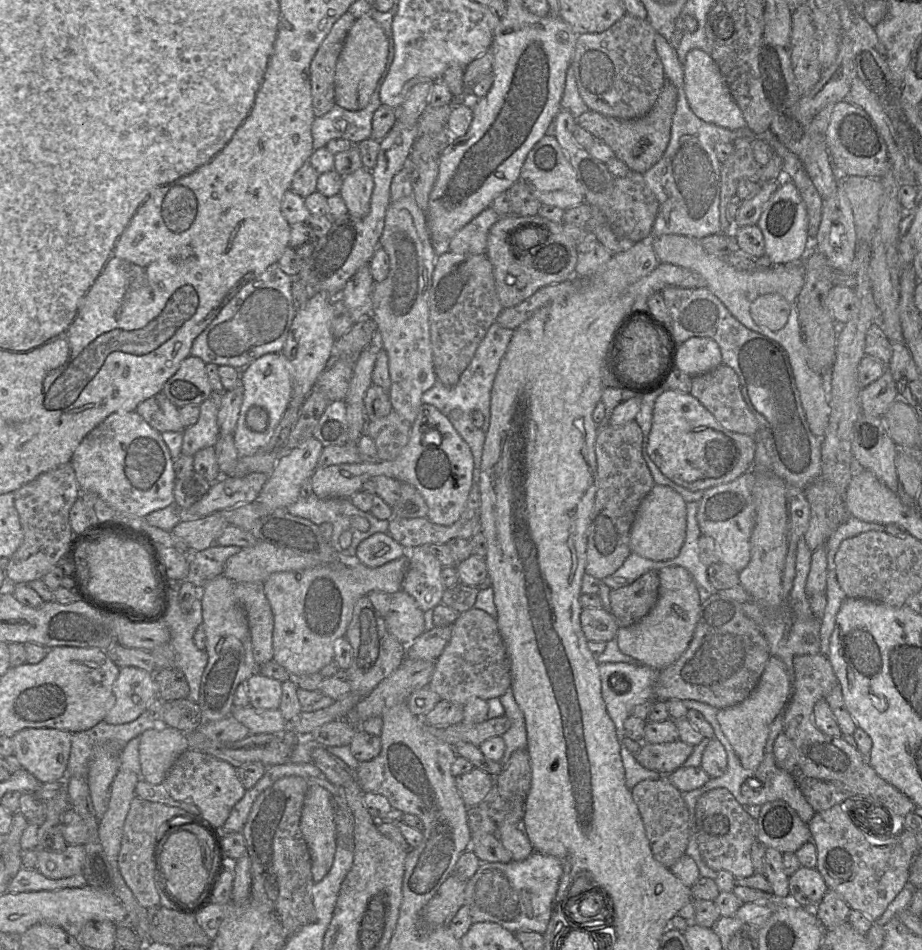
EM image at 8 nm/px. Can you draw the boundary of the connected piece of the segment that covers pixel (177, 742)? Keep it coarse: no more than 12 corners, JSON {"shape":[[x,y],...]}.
{"shape":[[166,725],[139,736],[141,779],[161,784],[189,744]]}

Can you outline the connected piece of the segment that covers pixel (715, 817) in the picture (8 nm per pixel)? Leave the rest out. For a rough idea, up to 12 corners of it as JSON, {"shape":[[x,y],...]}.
{"shape":[[726,788],[702,794],[703,861],[736,879],[756,873],[757,819]]}

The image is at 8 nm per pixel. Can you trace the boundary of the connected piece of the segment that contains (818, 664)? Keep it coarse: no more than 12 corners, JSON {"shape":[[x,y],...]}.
{"shape":[[796,656],[783,732],[799,774],[845,779],[866,758],[821,732],[814,705],[839,685],[827,656]]}

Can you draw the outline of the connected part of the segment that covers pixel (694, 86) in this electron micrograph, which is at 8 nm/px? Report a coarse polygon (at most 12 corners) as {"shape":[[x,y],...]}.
{"shape":[[693,49],[684,68],[689,106],[701,120],[747,127],[718,65]]}

